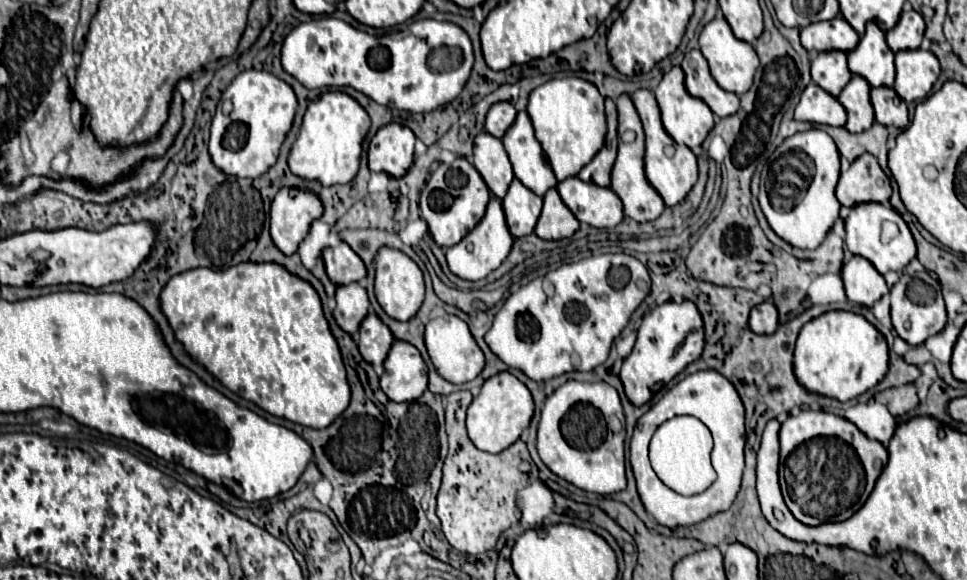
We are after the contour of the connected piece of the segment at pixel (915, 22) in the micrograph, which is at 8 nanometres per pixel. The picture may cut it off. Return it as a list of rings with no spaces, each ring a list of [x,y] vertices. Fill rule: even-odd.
[[[915,10],[903,12],[897,26],[887,32],[887,44],[893,52],[917,50],[925,32],[925,22]]]

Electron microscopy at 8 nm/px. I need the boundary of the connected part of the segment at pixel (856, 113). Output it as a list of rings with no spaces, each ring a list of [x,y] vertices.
[[[853,76],[851,82],[839,94],[839,102],[847,110],[845,128],[853,134],[867,130],[875,122],[873,106],[869,100],[869,90],[871,90],[871,86],[867,86],[867,82],[863,82],[863,78]]]

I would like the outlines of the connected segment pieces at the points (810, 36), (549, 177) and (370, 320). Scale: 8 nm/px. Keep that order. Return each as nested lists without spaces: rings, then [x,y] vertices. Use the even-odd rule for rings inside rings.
[[[837,16],[829,22],[815,22],[801,28],[801,44],[807,52],[851,52],[859,44],[859,34],[855,34],[855,30],[851,30],[851,26]]]
[[[525,108],[519,110],[511,130],[503,136],[503,146],[513,164],[515,176],[537,196],[543,196],[549,188],[557,186],[557,178],[535,138],[529,114]]]
[[[369,312],[359,326],[359,352],[363,360],[369,362],[379,374],[383,372],[383,362],[387,358],[391,344],[393,338],[387,326],[383,326],[383,322],[373,312]]]

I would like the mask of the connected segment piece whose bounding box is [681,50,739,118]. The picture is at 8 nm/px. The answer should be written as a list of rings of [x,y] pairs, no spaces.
[[[691,50],[685,54],[681,68],[685,72],[687,92],[695,98],[701,98],[715,116],[731,116],[739,110],[739,98],[733,92],[723,90],[711,76],[709,66],[701,50]]]

